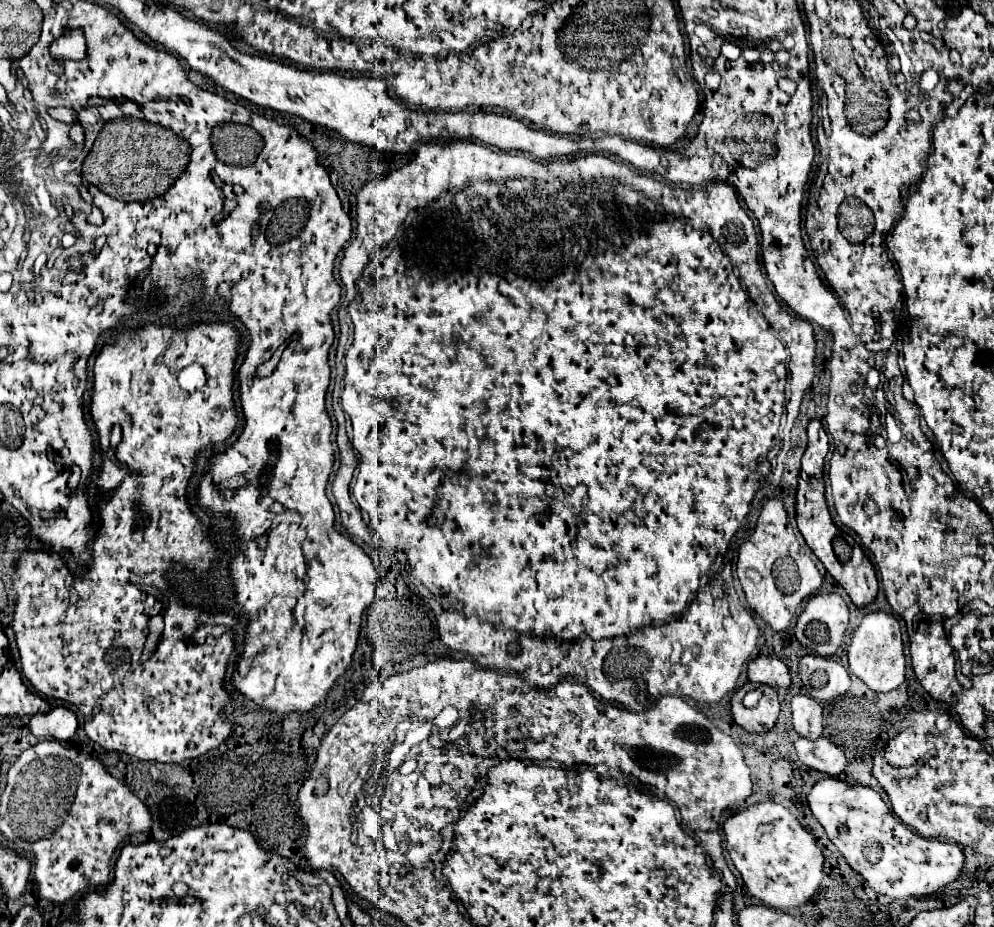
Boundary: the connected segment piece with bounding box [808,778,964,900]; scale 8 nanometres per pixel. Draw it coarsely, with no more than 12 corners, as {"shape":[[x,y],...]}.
{"shape":[[822,778],[808,806],[852,870],[924,900],[964,866],[868,786]]}

